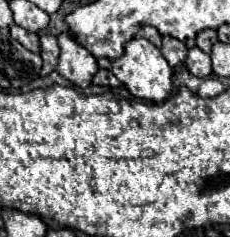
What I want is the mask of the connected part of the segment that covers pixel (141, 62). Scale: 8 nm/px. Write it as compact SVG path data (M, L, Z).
M135 37L131 41L125 43L125 53L113 61L113 67L111 67L113 75L129 89L129 93L137 99L143 99L143 101L155 101L155 103L161 103L169 97L171 89L173 89L173 83L171 83L171 67L167 65L165 57L161 57L161 51L151 45L147 39L143 37Z

